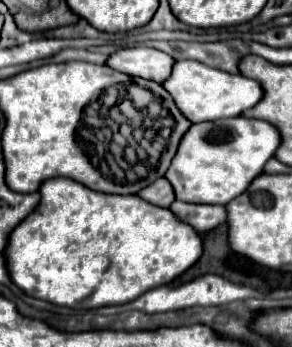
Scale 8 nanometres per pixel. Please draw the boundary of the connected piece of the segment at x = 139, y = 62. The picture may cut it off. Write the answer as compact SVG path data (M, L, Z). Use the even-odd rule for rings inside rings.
M124 48L106 60L106 66L112 70L152 82L164 82L170 76L172 64L174 60L168 54L154 48Z

